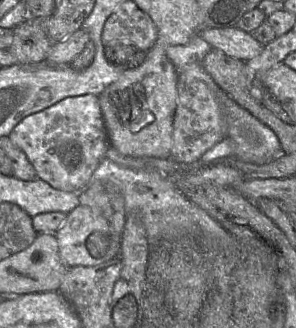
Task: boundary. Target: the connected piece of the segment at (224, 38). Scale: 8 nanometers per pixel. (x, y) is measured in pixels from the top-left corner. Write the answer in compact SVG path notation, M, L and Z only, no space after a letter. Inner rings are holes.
M235 27L203 28L199 36L210 44L213 49L241 61L248 61L261 53L264 45L250 33Z

